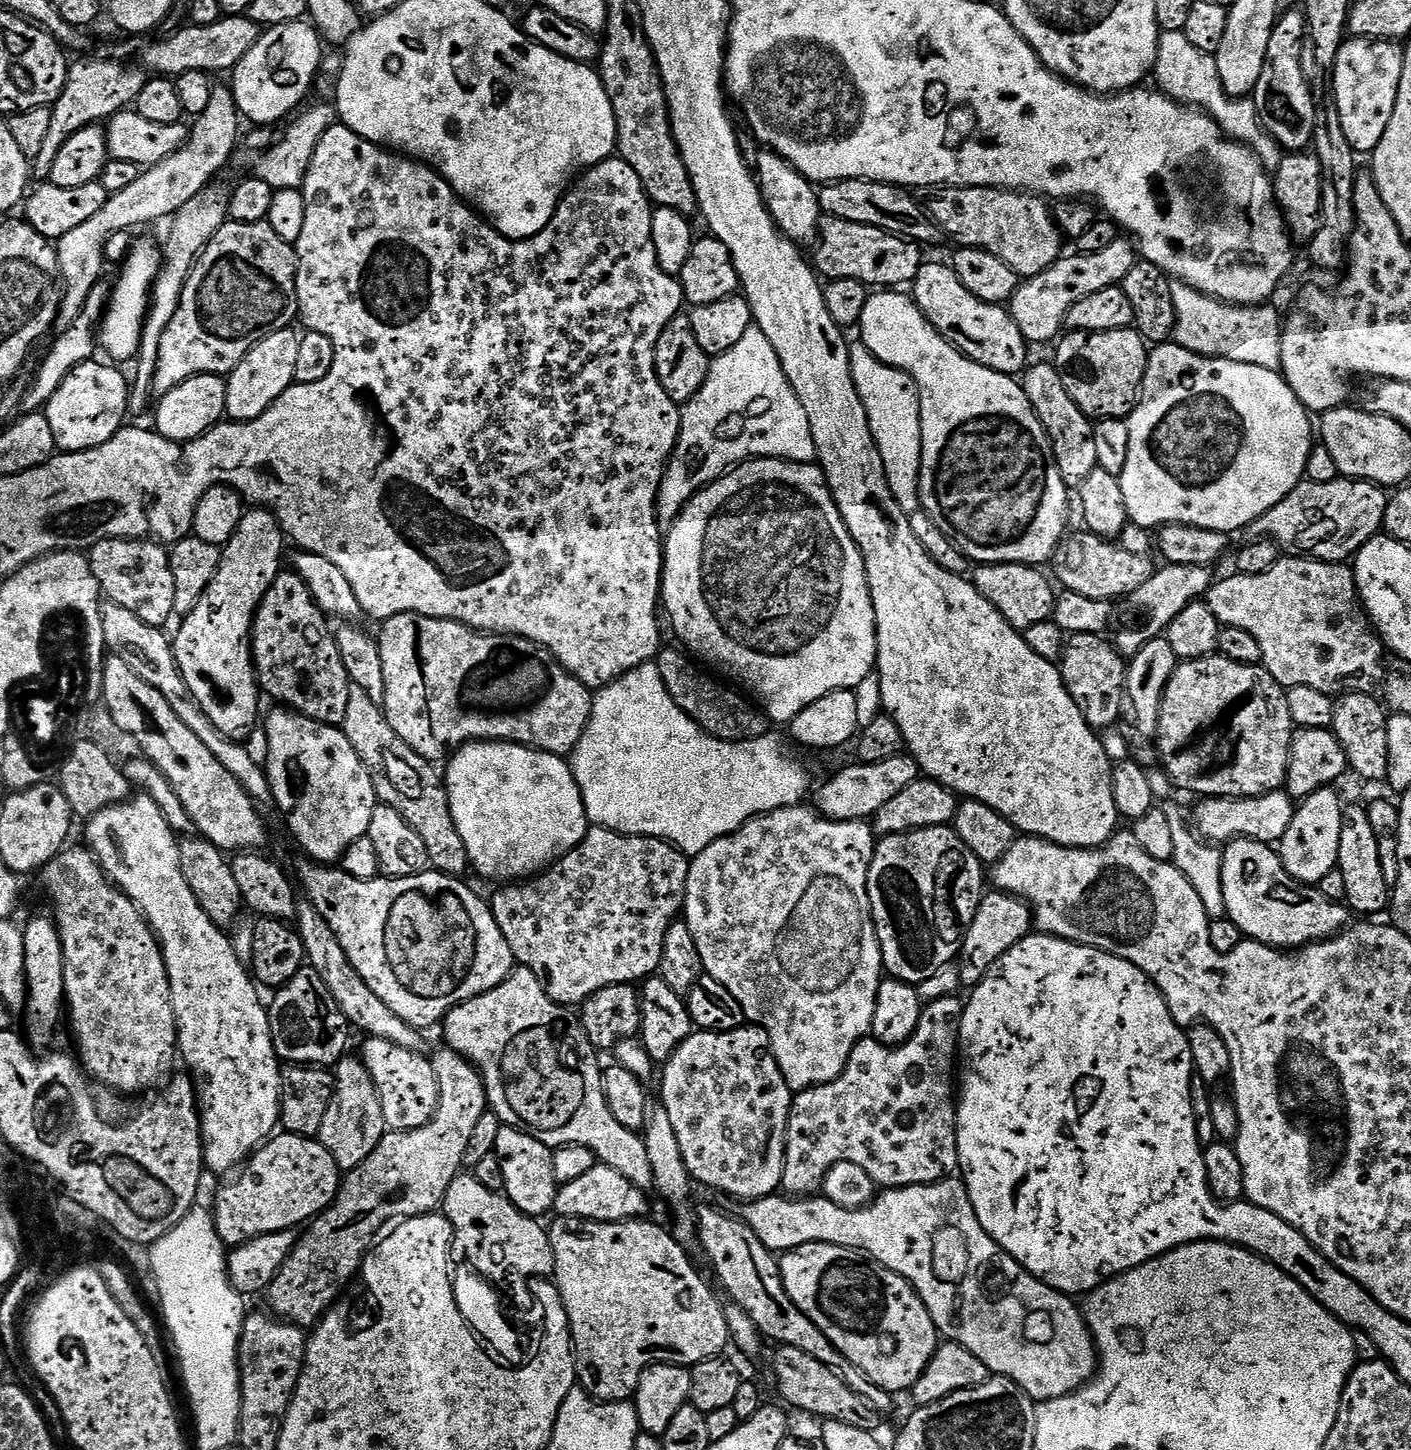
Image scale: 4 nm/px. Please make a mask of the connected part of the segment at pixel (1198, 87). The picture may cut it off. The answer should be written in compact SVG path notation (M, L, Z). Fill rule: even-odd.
M1161 32L1158 42L1158 54L1156 55L1155 87L1172 100L1179 101L1200 109L1202 112L1213 116L1218 126L1224 129L1233 140L1239 144L1251 146L1256 156L1269 170L1276 169L1286 152L1273 140L1269 132L1258 126L1258 113L1253 101L1248 98L1233 98L1224 92L1222 78L1220 77L1220 61L1213 53L1206 50L1198 50L1190 38L1186 38L1182 32Z

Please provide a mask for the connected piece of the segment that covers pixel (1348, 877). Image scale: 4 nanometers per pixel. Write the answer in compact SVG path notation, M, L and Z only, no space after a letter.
M1367 807L1344 809L1342 822L1342 838L1338 842L1338 862L1336 867L1346 882L1344 900L1353 913L1361 912L1361 917L1376 918L1380 911L1390 904L1390 876L1384 871L1382 854L1378 846L1378 838L1374 834L1374 826L1370 824Z

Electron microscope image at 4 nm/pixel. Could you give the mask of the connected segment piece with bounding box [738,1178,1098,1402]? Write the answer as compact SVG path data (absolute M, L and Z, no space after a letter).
M945 1178L937 1180L935 1184L915 1184L909 1188L890 1188L881 1191L876 1199L864 1208L843 1208L830 1202L823 1194L817 1194L811 1198L789 1198L784 1194L773 1194L761 1200L745 1203L741 1208L744 1209L738 1212L739 1219L748 1224L750 1230L754 1230L754 1234L758 1234L762 1246L766 1246L774 1254L789 1252L792 1248L797 1248L803 1244L833 1244L834 1246L858 1248L863 1255L869 1256L871 1260L877 1260L883 1268L894 1270L894 1274L898 1274L904 1281L911 1284L912 1289L920 1295L930 1318L936 1324L937 1333L941 1337L970 1350L970 1354L974 1354L974 1358L978 1358L978 1362L982 1362L982 1366L986 1366L992 1376L1004 1376L1007 1380L1013 1380L1031 1400L1039 1402L1068 1396L1071 1392L1076 1392L1079 1388L1084 1387L1098 1371L1096 1342L1093 1340L1091 1332L1088 1331L1085 1313L1081 1309L1080 1312L1076 1309L1077 1301L1073 1297L1064 1295L1063 1292L1056 1292L1050 1286L1046 1286L1038 1277L1028 1273L1015 1258L1006 1254L992 1241L990 1234L986 1234L982 1222L978 1222L978 1214L974 1214L974 1206L970 1202L968 1187L964 1185L963 1179Z

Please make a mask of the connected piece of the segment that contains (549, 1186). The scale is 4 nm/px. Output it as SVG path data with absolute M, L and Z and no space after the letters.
M501 1127L496 1143L496 1157L502 1162L502 1174L506 1177L506 1186L503 1195L524 1216L544 1218L547 1212L551 1213L556 1207L557 1182L554 1178L553 1149L547 1144L538 1142L529 1132L517 1128Z

